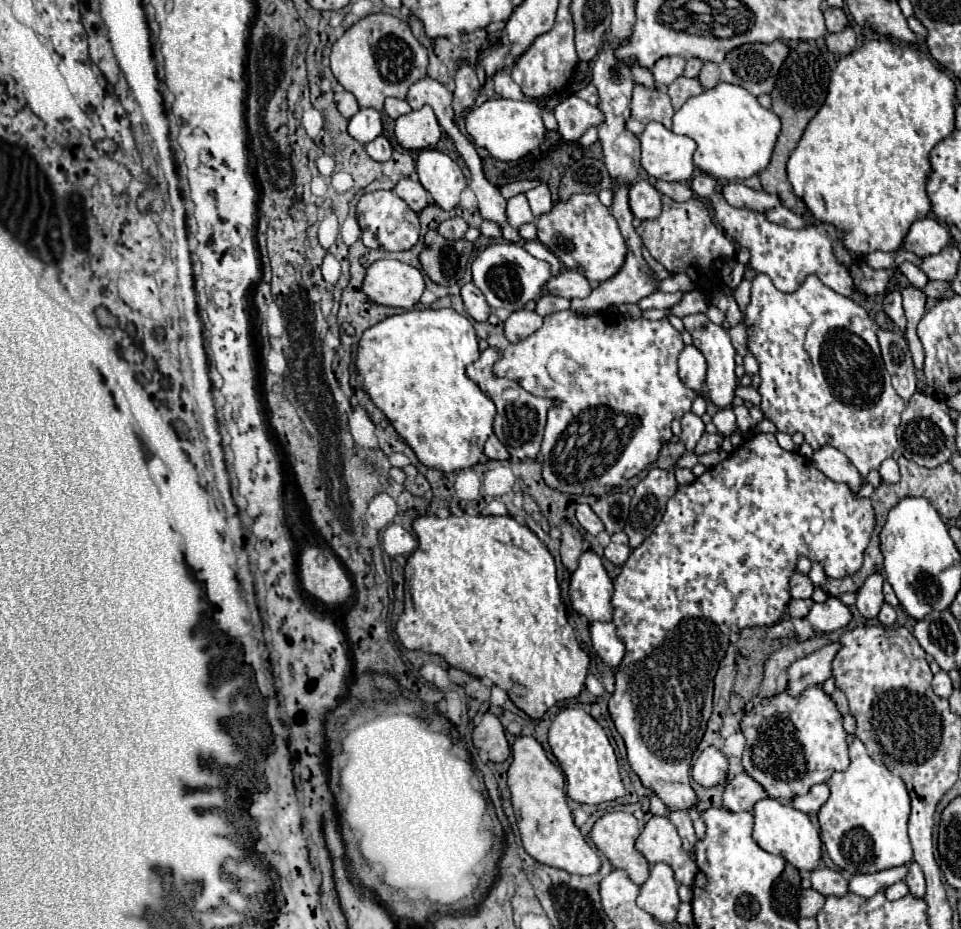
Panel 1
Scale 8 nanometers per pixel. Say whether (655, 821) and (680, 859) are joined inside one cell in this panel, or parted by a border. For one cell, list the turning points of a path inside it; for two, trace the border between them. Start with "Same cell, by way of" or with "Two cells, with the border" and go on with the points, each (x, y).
Same cell, by way of (663, 840)

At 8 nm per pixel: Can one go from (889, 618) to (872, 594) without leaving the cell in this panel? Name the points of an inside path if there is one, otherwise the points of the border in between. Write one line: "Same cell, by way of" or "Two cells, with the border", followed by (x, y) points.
Two cells, with the border (875, 621), (878, 617), (878, 614), (880, 613), (880, 610), (882, 609), (882, 606), (885, 603)

